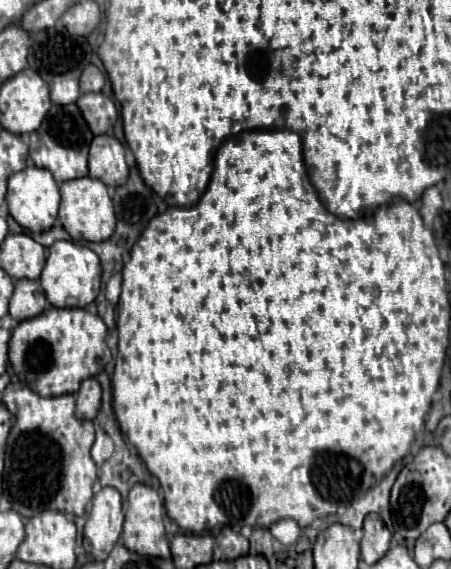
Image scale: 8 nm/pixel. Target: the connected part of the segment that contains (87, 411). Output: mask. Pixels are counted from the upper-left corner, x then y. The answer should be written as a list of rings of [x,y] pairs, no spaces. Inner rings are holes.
[[[85,379],[81,383],[81,389],[77,391],[75,399],[77,399],[75,417],[81,421],[95,419],[99,405],[101,405],[101,385],[97,383],[97,379]]]

